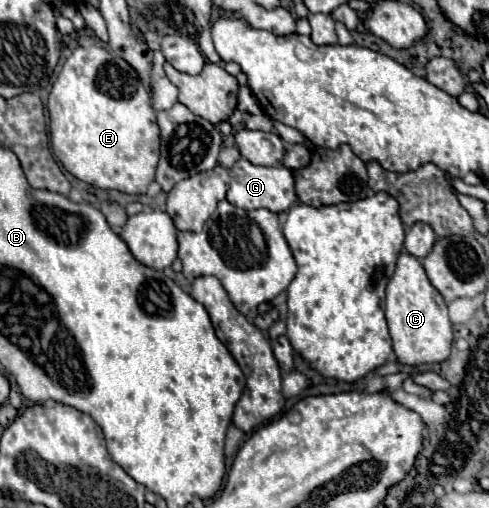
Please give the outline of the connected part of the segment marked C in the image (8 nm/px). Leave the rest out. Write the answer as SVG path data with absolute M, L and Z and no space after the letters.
M409 252L399 254L395 274L387 284L385 318L389 324L393 350L401 364L419 366L443 362L449 358L453 342L453 324L447 314L447 304L437 292L437 288L429 282L423 264Z

